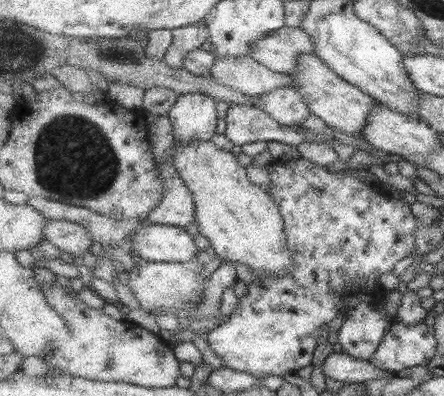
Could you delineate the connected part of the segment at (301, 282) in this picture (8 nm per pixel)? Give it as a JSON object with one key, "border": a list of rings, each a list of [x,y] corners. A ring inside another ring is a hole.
{"border":[[[300,157],[299,159],[293,159],[285,162],[274,162],[267,171],[270,177],[269,187],[267,191],[271,199],[279,205],[283,219],[285,220],[285,230],[287,234],[287,241],[289,246],[289,253],[293,257],[295,262],[295,270],[293,274],[289,276],[267,276],[255,273],[257,278],[261,280],[261,284],[250,283],[248,291],[236,301],[236,310],[229,316],[227,322],[219,325],[217,328],[209,331],[207,335],[209,348],[224,362],[225,367],[229,367],[238,371],[250,372],[253,376],[260,377],[261,375],[277,375],[281,376],[285,372],[297,372],[302,368],[311,366],[313,364],[313,354],[317,350],[317,342],[321,338],[321,328],[325,324],[329,324],[334,318],[343,316],[347,318],[345,324],[343,324],[343,330],[341,330],[341,344],[345,348],[347,355],[353,356],[354,358],[370,361],[371,358],[378,352],[379,346],[383,343],[383,338],[386,336],[387,328],[392,324],[387,322],[385,316],[379,314],[377,310],[377,298],[382,298],[382,294],[379,294],[381,286],[379,286],[379,280],[383,274],[393,273],[395,266],[399,260],[407,258],[407,256],[413,256],[415,254],[415,247],[417,247],[417,238],[415,233],[419,229],[419,220],[415,217],[412,212],[412,203],[407,200],[395,200],[385,196],[383,192],[379,192],[375,186],[371,186],[369,182],[360,180],[359,177],[350,175],[349,173],[343,172],[330,172],[327,167],[320,167],[318,164],[307,160],[306,158]]]}

